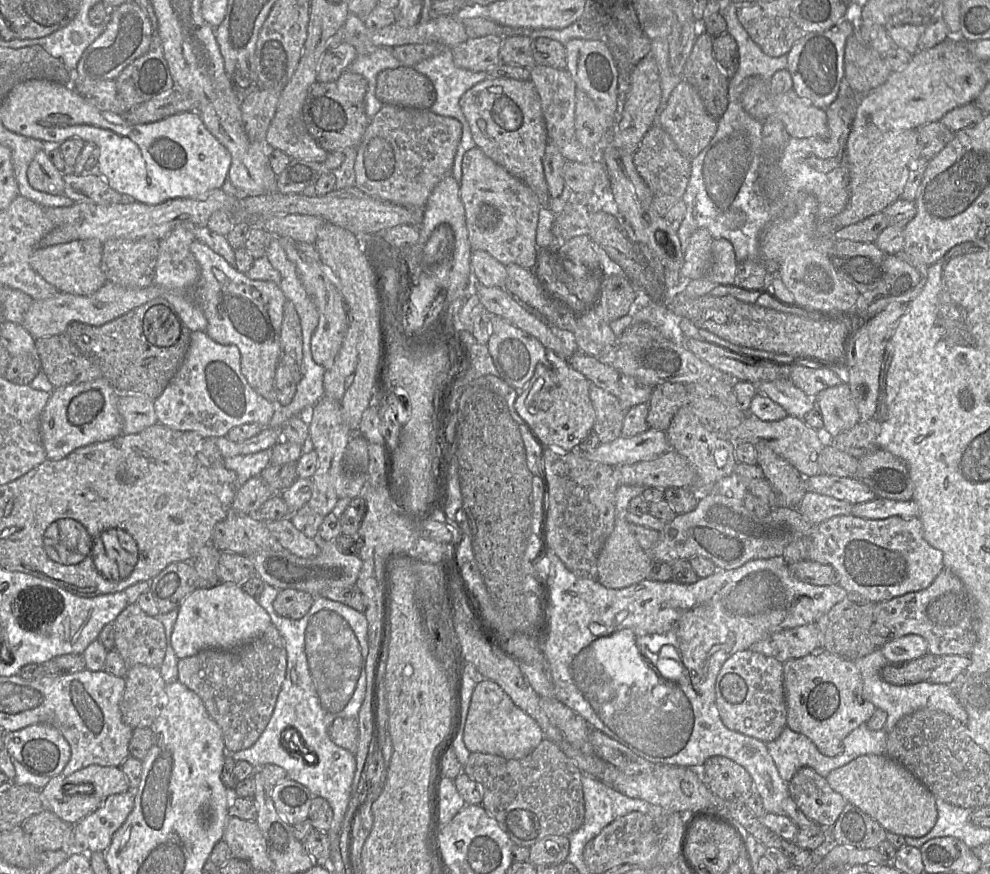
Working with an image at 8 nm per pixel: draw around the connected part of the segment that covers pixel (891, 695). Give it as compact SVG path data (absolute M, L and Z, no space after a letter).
M876 649L864 657L854 660L854 663L862 676L864 698L887 714L883 728L886 733L889 733L900 719L922 709L943 712L966 726L968 714L957 699L951 685L936 684L928 680L910 685L893 685L884 681L881 677L881 670L888 664L888 661L881 649Z

